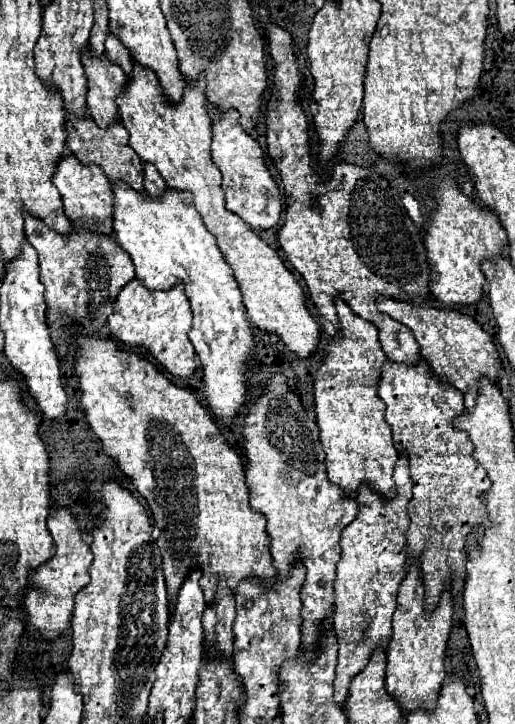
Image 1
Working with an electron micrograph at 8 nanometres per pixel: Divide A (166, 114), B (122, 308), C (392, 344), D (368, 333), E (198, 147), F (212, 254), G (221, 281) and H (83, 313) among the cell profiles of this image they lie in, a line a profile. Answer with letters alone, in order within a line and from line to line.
A E
B
C
D
F G
H

